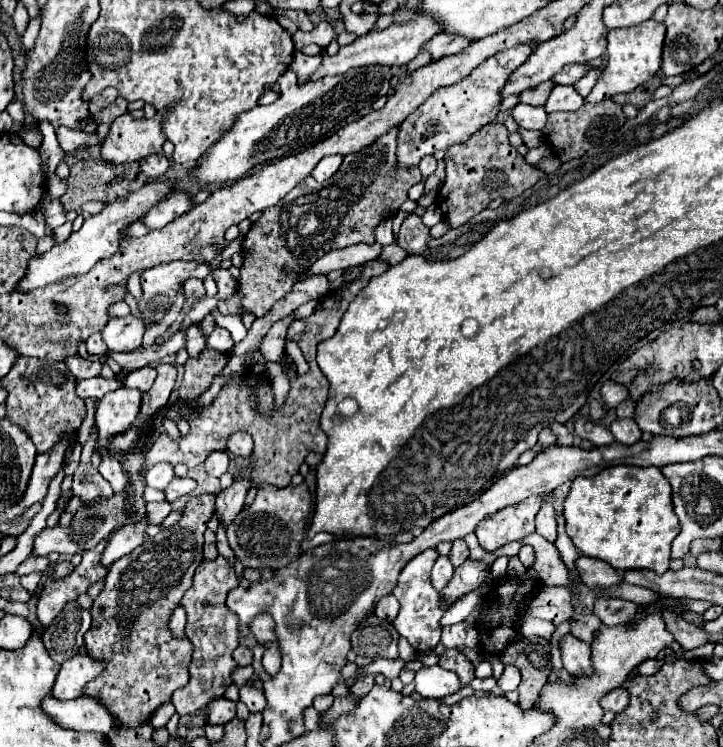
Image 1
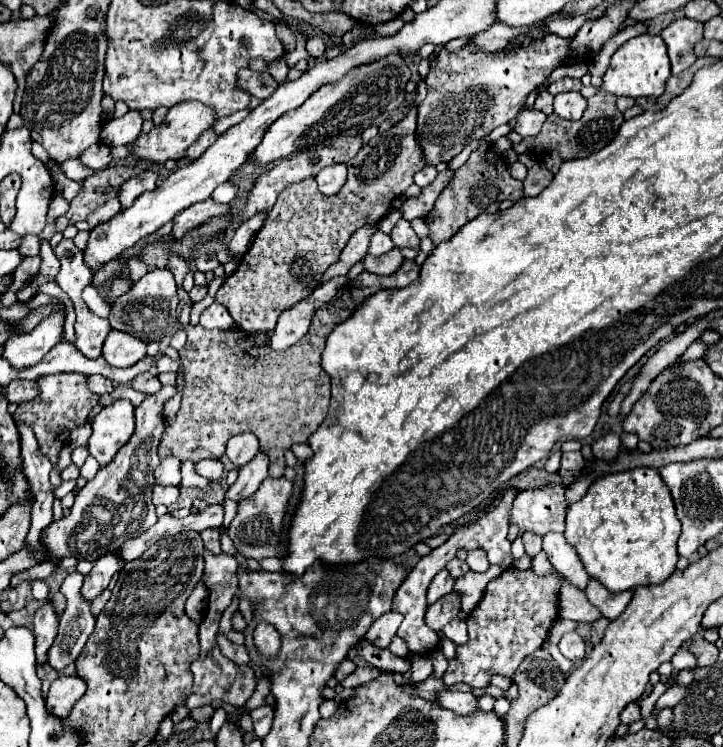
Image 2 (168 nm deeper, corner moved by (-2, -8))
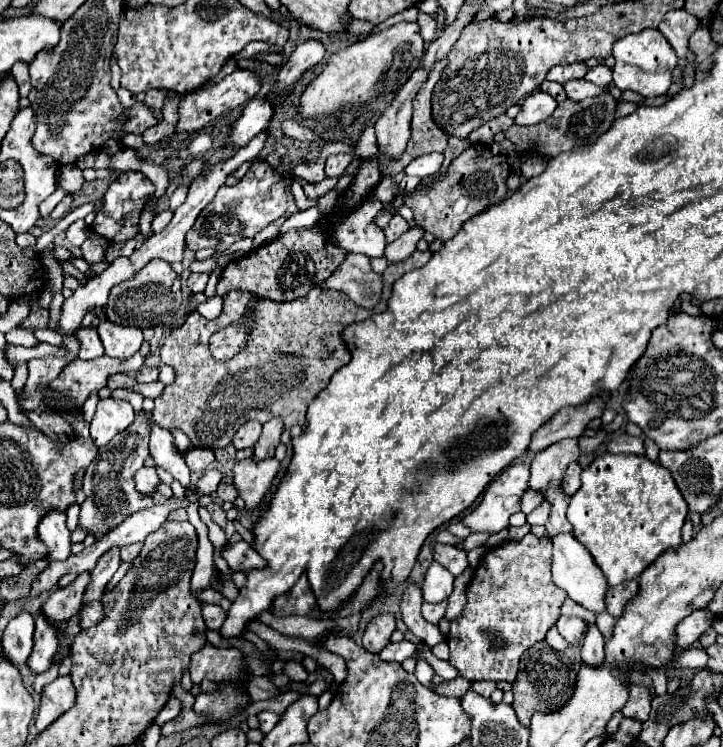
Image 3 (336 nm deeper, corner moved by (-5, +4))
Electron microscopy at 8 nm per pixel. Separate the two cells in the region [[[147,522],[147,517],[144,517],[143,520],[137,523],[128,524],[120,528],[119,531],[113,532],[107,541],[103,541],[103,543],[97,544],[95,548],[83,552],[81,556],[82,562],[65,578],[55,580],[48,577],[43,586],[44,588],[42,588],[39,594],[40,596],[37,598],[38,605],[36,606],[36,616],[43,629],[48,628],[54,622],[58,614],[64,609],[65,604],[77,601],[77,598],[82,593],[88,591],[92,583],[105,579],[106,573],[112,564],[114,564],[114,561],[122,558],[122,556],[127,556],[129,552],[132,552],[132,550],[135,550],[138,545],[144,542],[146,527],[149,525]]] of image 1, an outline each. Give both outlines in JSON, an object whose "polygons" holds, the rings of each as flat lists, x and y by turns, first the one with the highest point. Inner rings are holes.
{"polygons":[[[144,517,137,523,128,524,120,528,119,531,113,532,111,537,107,539,104,553,100,559,101,564,110,569,114,561,122,558,122,556,127,556,129,552,142,544,146,537,146,527,149,525,147,522,147,517]],[[107,541,99,543,82,553,81,561,75,570,62,579,51,579,48,577,44,588,40,592,36,616,43,629,48,628,64,609,64,605,88,591,92,583,105,579,108,569,101,564,100,559,104,553]]]}

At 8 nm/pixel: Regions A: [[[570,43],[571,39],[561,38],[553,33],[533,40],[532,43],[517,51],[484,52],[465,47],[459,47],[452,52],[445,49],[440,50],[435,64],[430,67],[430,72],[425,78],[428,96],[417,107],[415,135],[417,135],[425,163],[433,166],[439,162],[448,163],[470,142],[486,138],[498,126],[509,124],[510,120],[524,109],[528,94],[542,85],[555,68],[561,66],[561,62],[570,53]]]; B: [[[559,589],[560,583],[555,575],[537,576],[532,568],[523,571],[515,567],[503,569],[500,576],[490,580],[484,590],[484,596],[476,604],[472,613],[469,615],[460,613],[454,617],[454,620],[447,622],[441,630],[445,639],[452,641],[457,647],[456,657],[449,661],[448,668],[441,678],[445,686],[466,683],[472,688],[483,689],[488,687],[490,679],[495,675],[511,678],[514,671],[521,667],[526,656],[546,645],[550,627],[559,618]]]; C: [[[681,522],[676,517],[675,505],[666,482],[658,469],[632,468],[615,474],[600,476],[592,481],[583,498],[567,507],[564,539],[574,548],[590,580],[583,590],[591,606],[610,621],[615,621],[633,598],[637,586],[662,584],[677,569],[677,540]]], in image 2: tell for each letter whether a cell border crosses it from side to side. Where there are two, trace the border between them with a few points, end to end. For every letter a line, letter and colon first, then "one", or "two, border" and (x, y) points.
A: one
B: two, border (467, 615), (465, 620), (467, 639), (457, 647)
C: two, border (590, 577), (595, 578), (607, 589), (614, 592), (625, 589), (632, 590)

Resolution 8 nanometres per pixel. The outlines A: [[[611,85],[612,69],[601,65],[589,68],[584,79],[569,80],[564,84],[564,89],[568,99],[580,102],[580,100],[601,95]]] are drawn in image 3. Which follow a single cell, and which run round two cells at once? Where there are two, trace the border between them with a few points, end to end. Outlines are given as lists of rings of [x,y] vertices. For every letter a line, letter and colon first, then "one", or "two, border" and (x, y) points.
A: two, border (584, 79), (586, 78), (606, 88)

